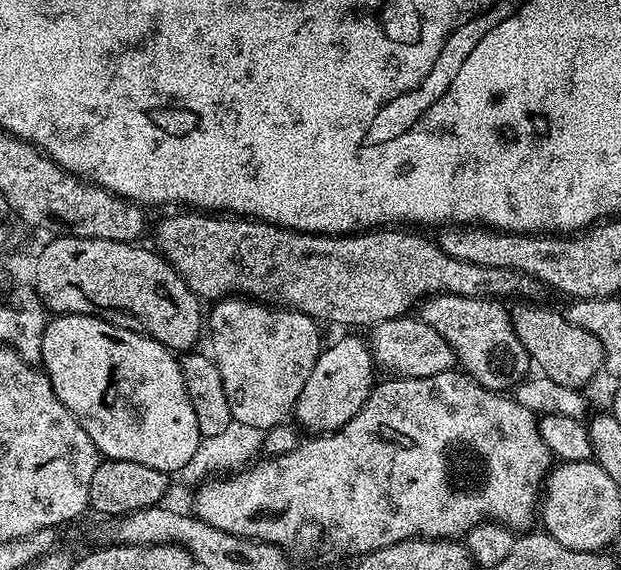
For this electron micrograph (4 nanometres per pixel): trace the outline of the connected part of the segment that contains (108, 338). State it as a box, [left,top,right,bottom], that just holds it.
[40,313,202,475]

